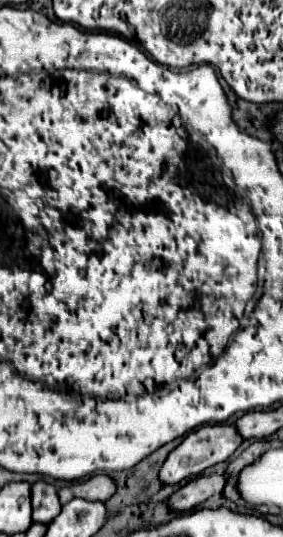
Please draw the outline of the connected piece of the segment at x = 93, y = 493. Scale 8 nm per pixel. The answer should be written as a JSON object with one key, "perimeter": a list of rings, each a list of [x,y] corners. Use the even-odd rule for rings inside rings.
{"perimeter":[[[94,475],[86,483],[80,481],[80,483],[72,483],[70,487],[58,489],[58,497],[60,497],[62,505],[72,501],[74,497],[80,497],[86,501],[106,501],[114,495],[114,491],[116,491],[116,485],[110,477]]]}

